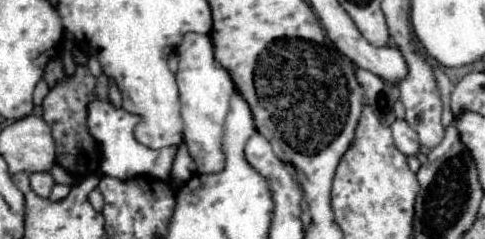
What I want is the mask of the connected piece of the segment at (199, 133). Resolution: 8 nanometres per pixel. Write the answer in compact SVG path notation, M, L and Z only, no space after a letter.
M186 33L176 53L180 57L180 67L176 71L176 83L180 91L184 135L186 135L190 155L194 157L200 175L220 173L226 163L224 153L222 153L222 137L224 137L224 117L228 113L230 93L234 89L232 77L228 75L228 71L216 65L210 35Z

